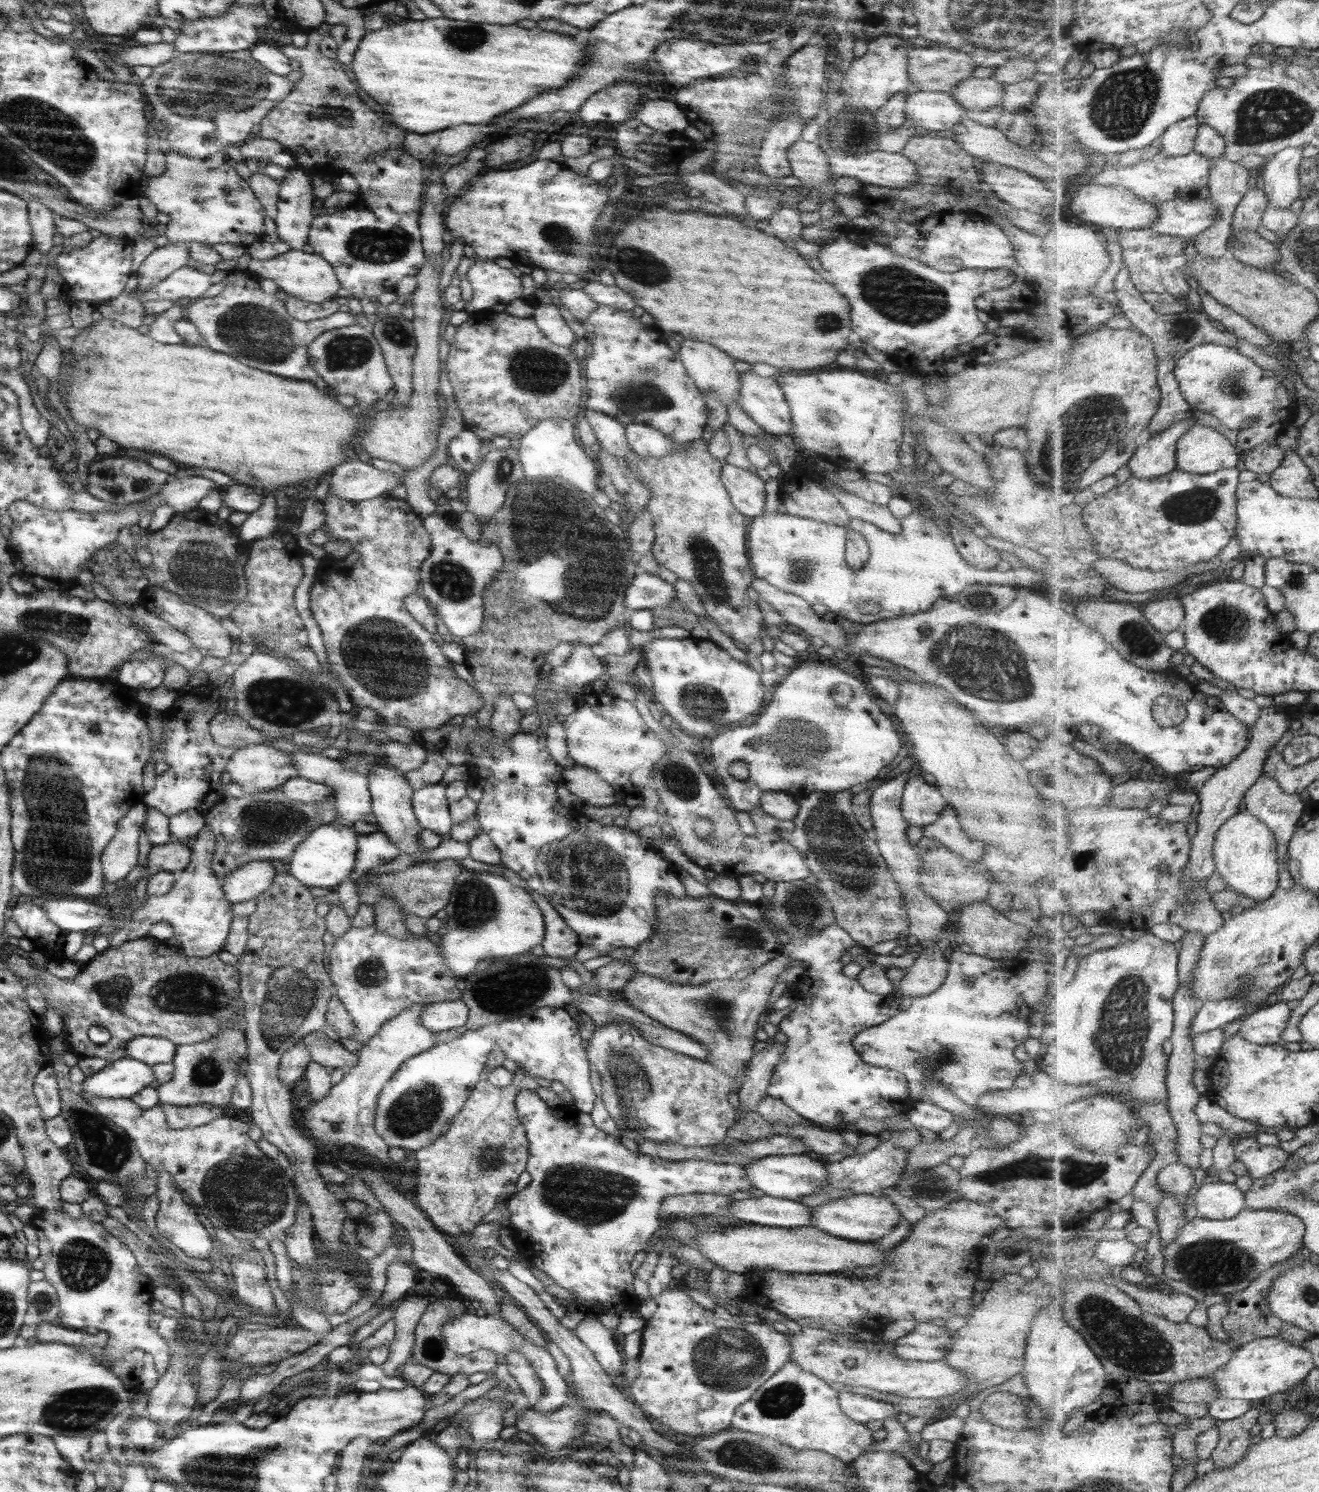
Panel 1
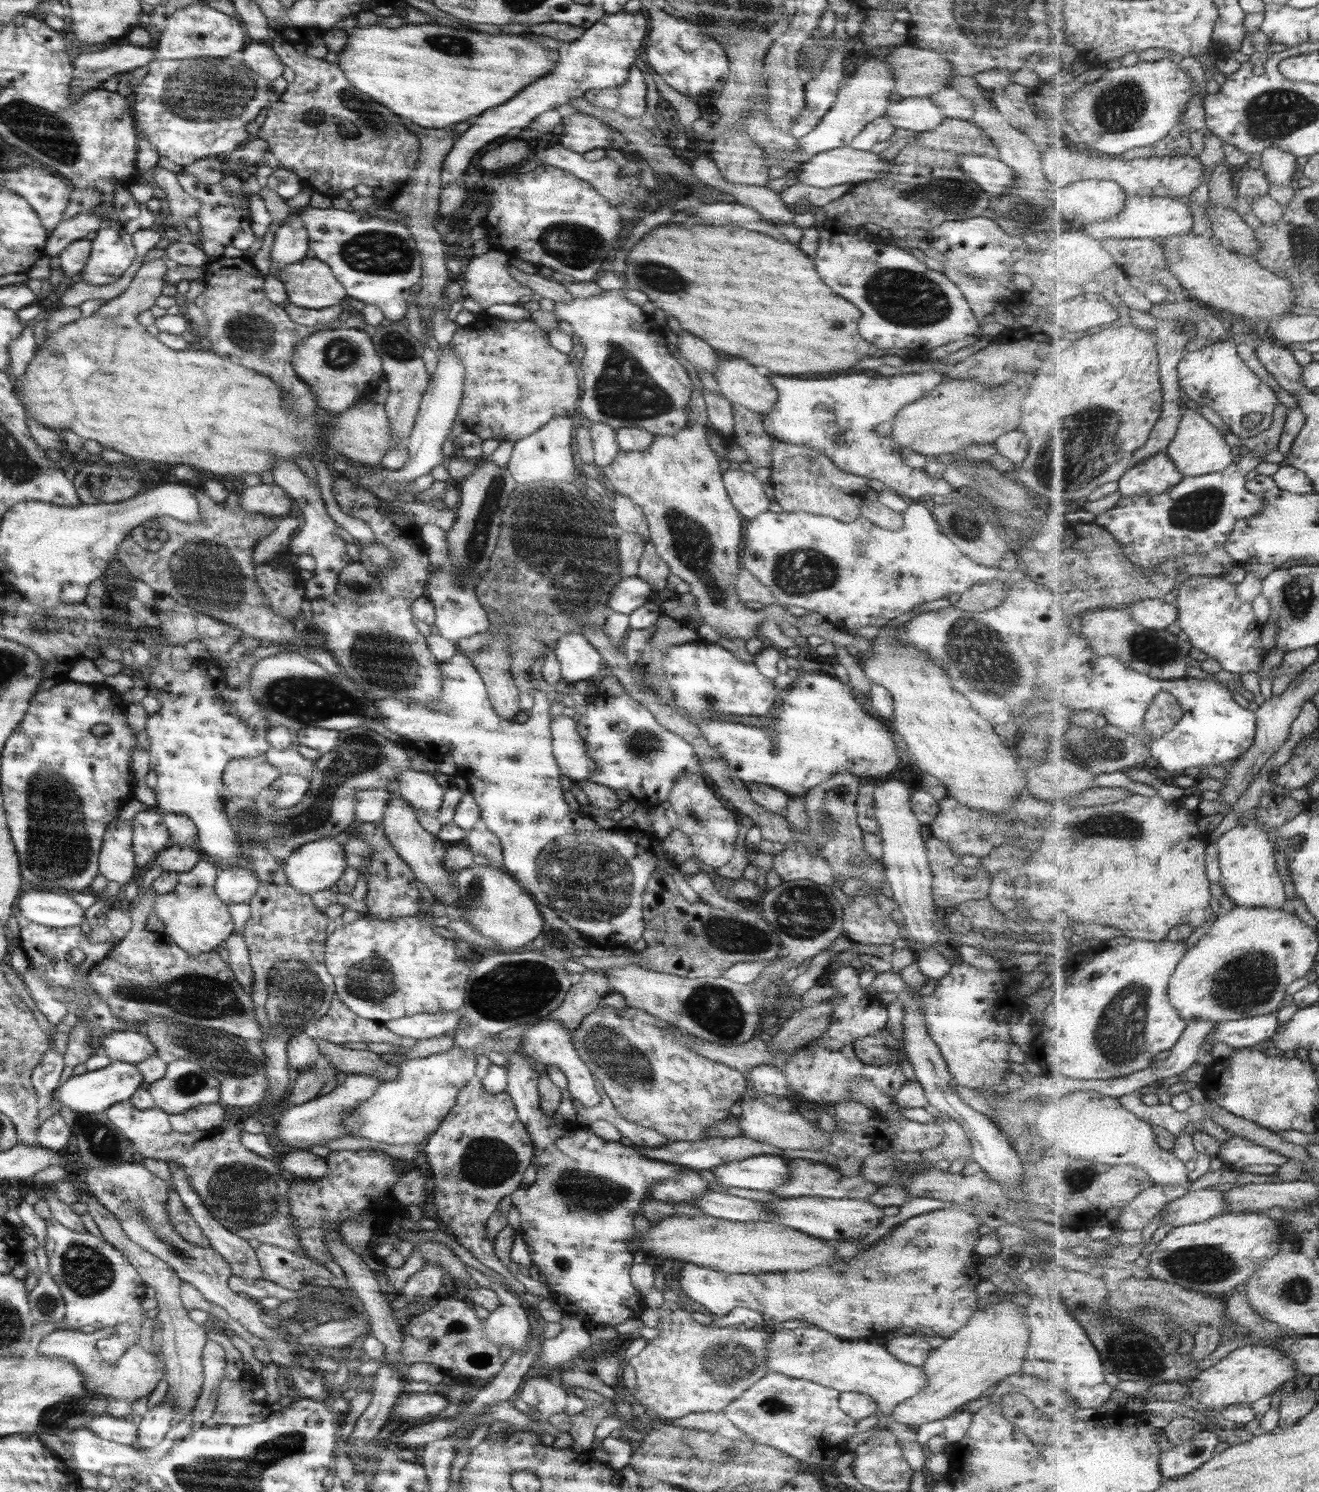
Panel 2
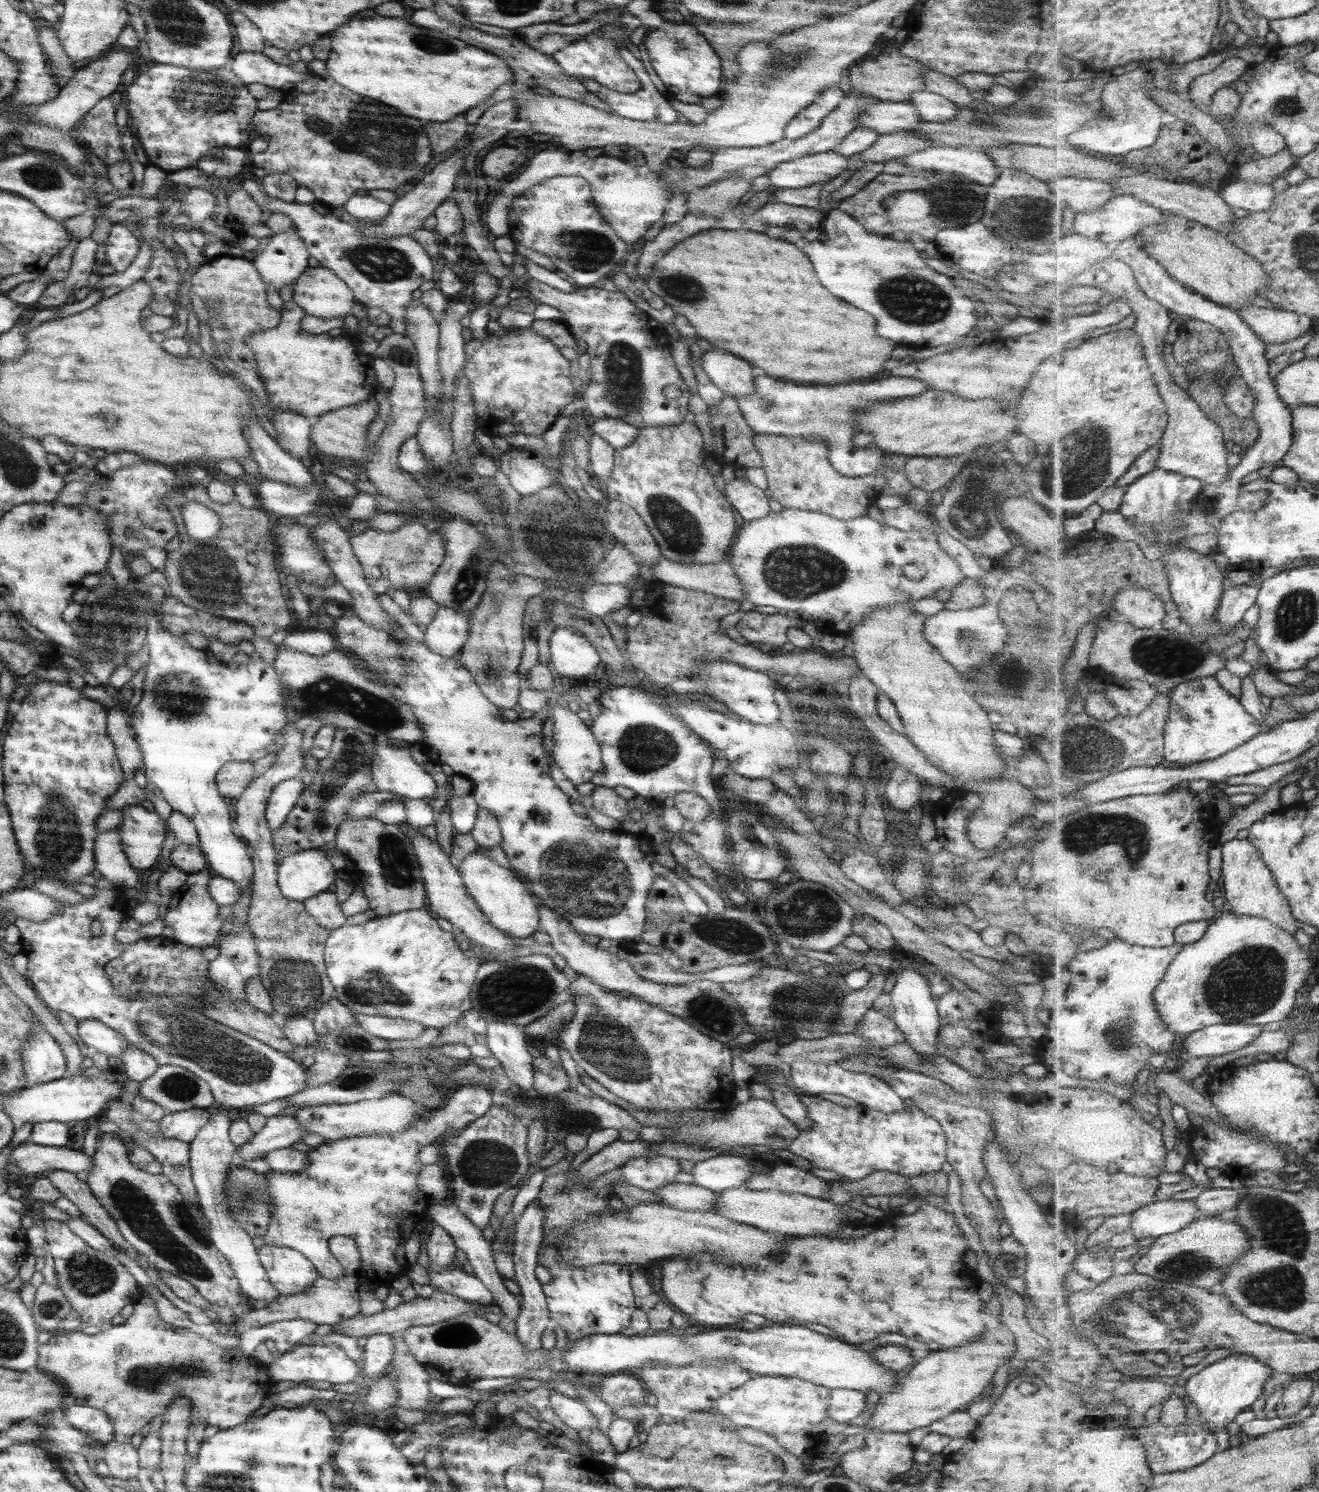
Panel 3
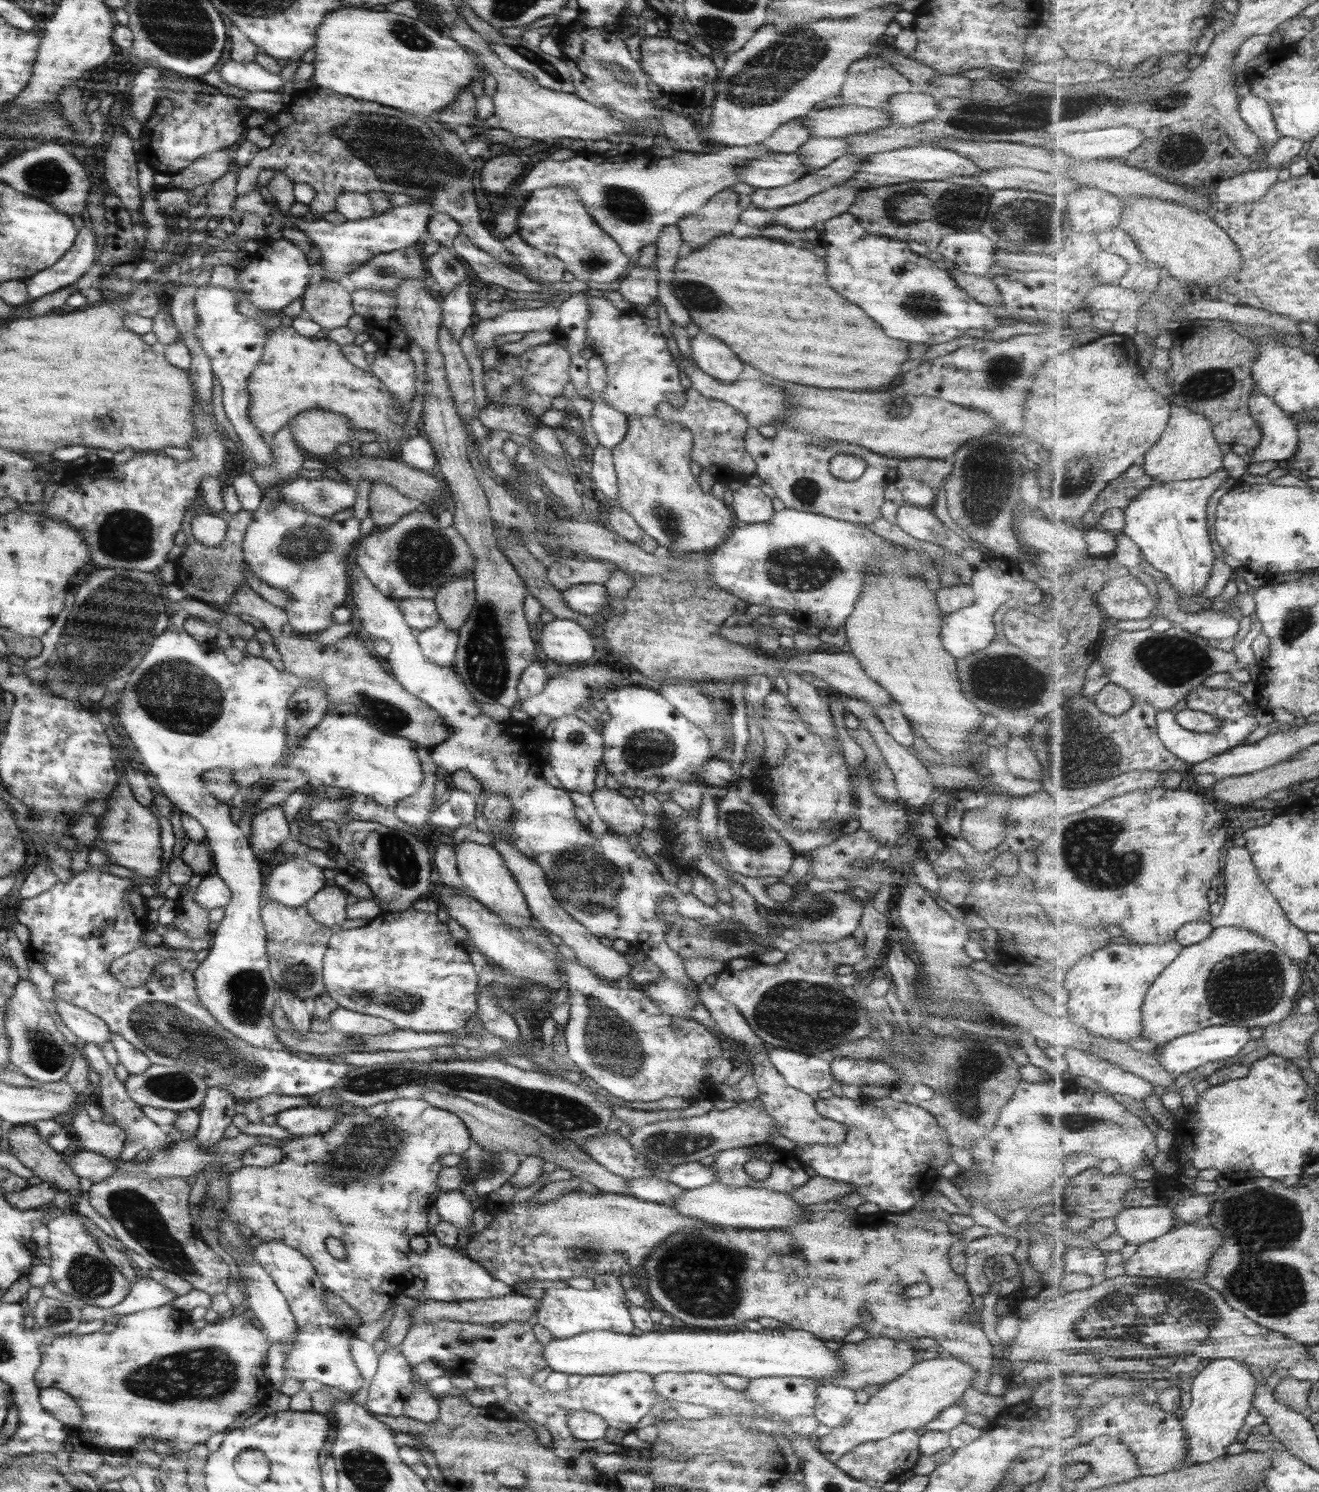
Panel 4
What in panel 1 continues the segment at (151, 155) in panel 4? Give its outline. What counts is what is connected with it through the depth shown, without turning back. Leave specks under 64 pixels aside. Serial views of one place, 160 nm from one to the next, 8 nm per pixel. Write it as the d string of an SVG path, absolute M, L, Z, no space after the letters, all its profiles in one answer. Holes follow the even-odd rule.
M250 49L235 54L177 54L175 58L154 66L149 76L138 83L147 102L149 118L157 124L166 122L169 125L167 135L159 142L162 152L177 151L180 155L200 161L214 152L224 152L229 144L242 144L251 132L251 127L259 124L265 114L294 88L294 83L285 77L271 74L254 61Z

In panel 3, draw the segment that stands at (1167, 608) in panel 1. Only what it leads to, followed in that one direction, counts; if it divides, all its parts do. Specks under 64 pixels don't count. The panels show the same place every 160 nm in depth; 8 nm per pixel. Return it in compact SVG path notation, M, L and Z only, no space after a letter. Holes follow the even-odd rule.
M1130 586L1118 592L1113 606L1120 618L1139 628L1160 627L1167 617L1165 601L1141 586Z

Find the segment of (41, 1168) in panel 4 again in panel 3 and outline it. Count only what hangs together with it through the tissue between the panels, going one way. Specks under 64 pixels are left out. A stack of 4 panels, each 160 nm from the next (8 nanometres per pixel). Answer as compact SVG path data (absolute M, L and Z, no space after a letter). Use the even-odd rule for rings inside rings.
M53 1170L47 1173L46 1178L53 1188L79 1210L81 1220L98 1230L114 1248L124 1252L131 1259L138 1258L139 1252L121 1236L115 1222L99 1205L99 1201L89 1191L86 1182L77 1180L71 1172L63 1170Z

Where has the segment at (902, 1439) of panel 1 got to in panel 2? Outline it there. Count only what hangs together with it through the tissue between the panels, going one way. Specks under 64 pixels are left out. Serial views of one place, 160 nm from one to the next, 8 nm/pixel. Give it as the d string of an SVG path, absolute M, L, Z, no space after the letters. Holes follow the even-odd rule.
M797 1327L793 1330L782 1329L770 1334L766 1356L766 1369L768 1372L778 1372L785 1376L798 1379L807 1379L809 1382L829 1387L838 1393L853 1392L873 1399L883 1416L889 1418L890 1412L899 1404L914 1394L921 1393L926 1385L925 1373L922 1368L911 1366L909 1363L897 1360L885 1345L871 1343L860 1339L844 1339L833 1336L824 1330L815 1327Z

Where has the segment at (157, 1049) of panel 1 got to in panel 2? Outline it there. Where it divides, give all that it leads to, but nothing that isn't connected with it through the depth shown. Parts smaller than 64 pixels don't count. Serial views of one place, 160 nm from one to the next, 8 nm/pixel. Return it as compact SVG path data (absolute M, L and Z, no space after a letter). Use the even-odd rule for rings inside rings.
M123 1030L104 1034L100 1047L110 1062L121 1061L134 1065L152 1056L156 1050L137 1031Z

